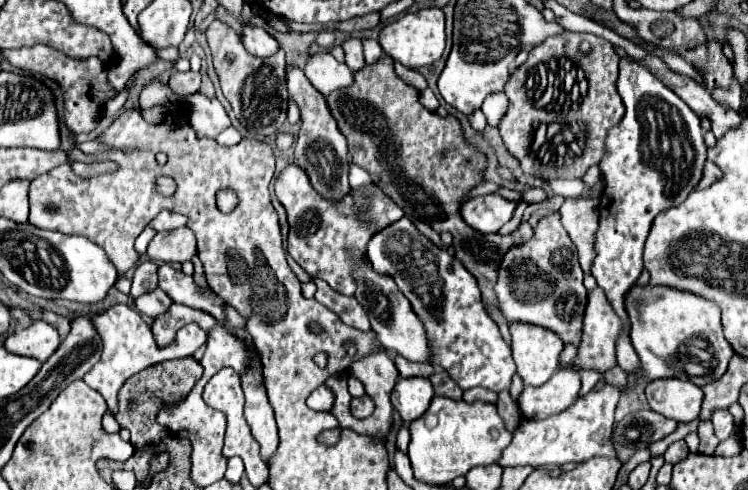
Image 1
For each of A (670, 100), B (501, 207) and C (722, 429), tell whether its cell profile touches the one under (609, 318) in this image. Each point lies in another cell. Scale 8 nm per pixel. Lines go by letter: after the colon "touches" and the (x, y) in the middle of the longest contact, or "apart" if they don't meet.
A: touches (618, 316)
B: apart
C: apart

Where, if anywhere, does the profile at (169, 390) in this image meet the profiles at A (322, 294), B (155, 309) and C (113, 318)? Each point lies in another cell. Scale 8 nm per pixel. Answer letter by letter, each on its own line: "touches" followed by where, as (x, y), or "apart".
A: apart
B: apart
C: touches (142, 371)

